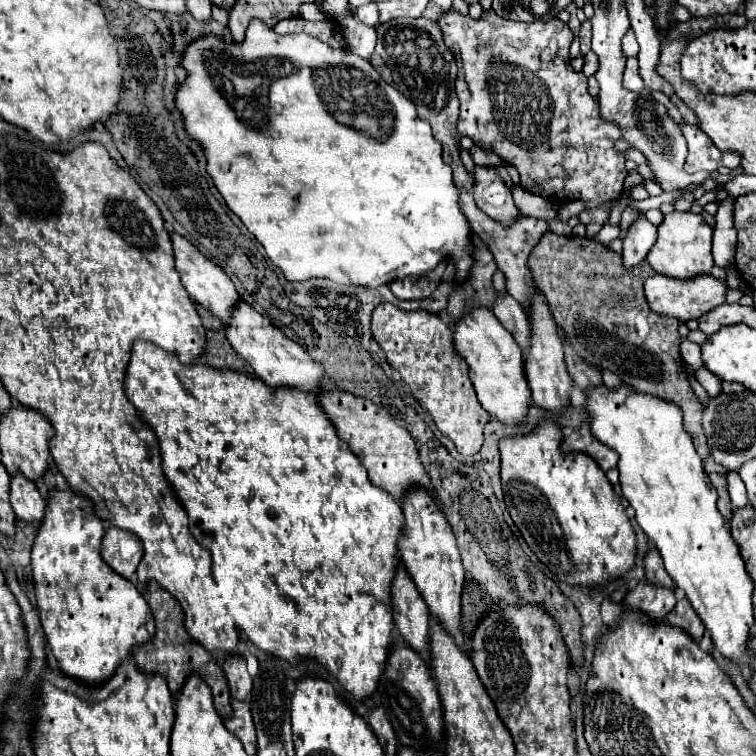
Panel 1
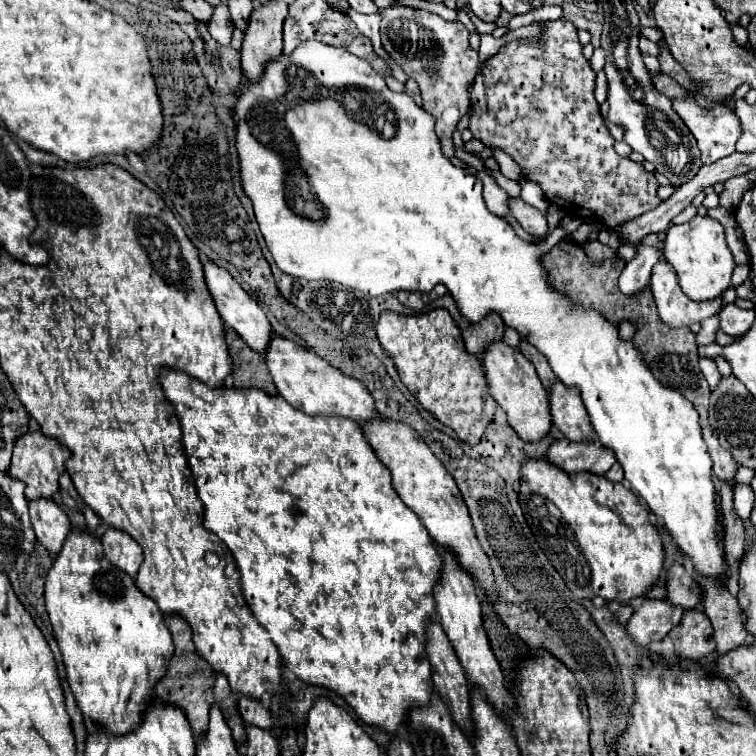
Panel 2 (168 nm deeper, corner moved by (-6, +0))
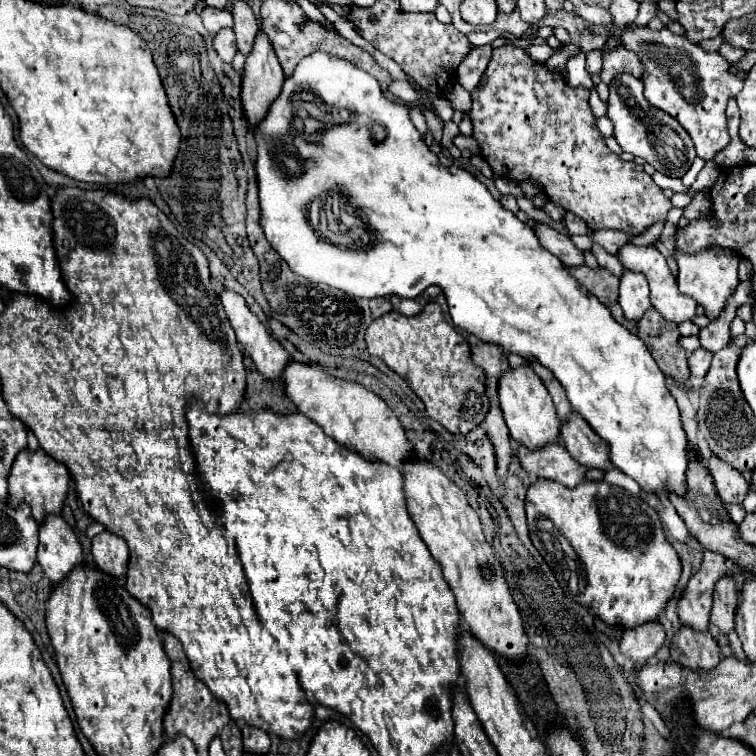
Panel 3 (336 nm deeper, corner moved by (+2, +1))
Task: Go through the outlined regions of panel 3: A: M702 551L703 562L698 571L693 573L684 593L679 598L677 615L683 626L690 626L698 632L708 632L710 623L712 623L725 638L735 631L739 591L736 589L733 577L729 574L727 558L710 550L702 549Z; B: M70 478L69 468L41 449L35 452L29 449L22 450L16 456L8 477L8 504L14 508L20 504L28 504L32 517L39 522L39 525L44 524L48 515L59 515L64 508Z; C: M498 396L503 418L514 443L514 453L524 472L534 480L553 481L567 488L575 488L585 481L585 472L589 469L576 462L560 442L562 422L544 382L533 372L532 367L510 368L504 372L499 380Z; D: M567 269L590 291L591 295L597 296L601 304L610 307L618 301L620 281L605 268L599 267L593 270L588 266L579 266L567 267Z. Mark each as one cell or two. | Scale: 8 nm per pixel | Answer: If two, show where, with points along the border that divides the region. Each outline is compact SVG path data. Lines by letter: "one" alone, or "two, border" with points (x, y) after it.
A: two, border (728, 574), (722, 575), (712, 588), (710, 622)
B: one
C: two, border (559, 442), (550, 442), (539, 449), (529, 449), (520, 443), (514, 444)
D: one

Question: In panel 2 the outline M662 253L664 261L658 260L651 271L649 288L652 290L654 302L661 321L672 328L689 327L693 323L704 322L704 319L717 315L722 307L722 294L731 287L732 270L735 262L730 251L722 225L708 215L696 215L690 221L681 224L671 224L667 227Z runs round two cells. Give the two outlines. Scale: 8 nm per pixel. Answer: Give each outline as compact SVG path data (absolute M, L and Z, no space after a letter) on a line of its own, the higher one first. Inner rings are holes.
M696 215L690 221L681 224L671 224L667 227L665 241L663 242L662 253L664 260L667 261L675 275L678 278L682 292L686 294L692 301L704 301L722 296L724 291L731 287L732 270L734 270L735 262L733 253L730 251L722 225L716 219L712 219L708 215Z
M658 260L651 271L649 288L661 321L672 328L689 327L693 323L704 322L704 319L717 315L721 311L722 297L704 301L692 301L680 288L678 278L667 264Z

